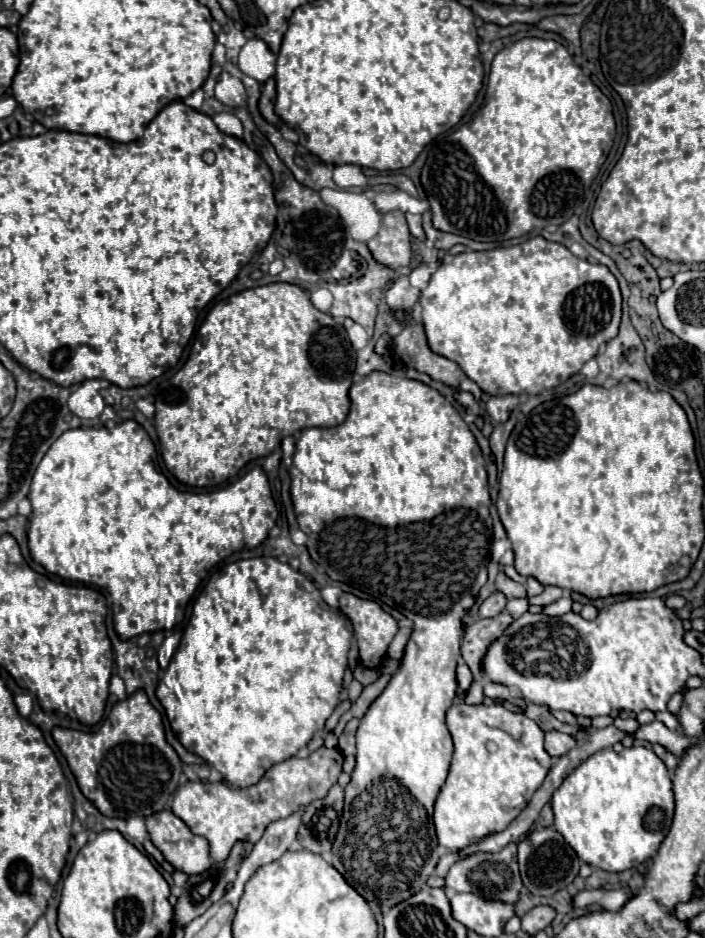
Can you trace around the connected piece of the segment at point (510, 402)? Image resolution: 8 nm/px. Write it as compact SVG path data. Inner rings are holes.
M508 394L508 396L492 396L492 398L486 402L486 410L488 410L488 414L492 416L494 422L502 424L502 422L506 422L506 420L510 418L512 410L514 410L518 404L520 404L520 402L518 402L518 396L512 396L512 394Z

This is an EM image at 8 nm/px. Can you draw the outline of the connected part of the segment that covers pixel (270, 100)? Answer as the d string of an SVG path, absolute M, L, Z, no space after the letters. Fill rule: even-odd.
M268 78L264 82L262 96L260 96L260 112L272 124L278 122L278 116L274 114L274 100L276 100L276 82L274 82L274 78Z

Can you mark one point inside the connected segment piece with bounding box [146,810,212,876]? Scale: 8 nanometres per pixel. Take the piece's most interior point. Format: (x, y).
(188, 853)

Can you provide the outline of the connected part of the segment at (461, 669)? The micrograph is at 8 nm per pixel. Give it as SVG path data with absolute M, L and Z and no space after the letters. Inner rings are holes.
M464 662L458 664L458 672L456 674L458 674L458 686L462 690L468 690L470 688L470 682L472 682L472 674L470 674L470 670L468 670L468 666Z

